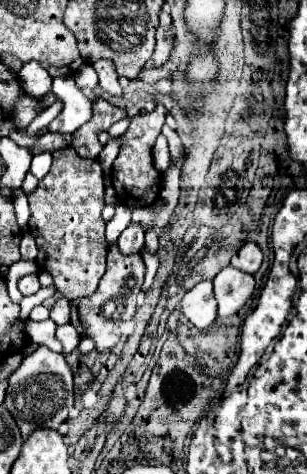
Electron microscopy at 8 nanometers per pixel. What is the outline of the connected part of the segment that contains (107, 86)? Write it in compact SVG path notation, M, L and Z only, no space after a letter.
M96 60L96 62L92 62L92 68L98 74L98 86L102 90L106 90L110 96L122 96L122 88L118 84L118 74L110 60Z

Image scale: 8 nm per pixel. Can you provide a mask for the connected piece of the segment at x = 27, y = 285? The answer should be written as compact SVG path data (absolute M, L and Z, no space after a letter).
M26 274L18 280L18 290L24 294L24 296L30 296L30 294L36 294L40 290L40 282L38 282L38 274Z

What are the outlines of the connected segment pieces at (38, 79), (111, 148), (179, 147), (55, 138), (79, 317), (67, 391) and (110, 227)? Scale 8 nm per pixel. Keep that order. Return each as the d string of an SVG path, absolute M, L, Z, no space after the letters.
M30 60L28 64L22 64L18 76L22 80L24 92L34 96L34 98L42 98L52 86L52 76L48 74L46 68L42 70L42 66L36 64L36 60Z
M112 138L112 140L102 148L102 152L98 154L98 162L100 162L100 166L102 166L102 172L104 172L104 178L106 178L106 180L110 180L112 162L116 160L116 156L118 156L118 142L116 142L116 138Z
M166 124L162 127L161 133L166 137L169 144L171 163L180 162L183 164L187 158L179 134Z
M48 132L48 134L44 134L44 136L32 146L32 150L34 150L34 154L48 152L48 150L52 152L52 150L58 150L58 148L68 146L70 140L72 140L70 134L52 134L52 132Z
M114 242L108 250L108 268L102 276L98 290L92 296L76 298L70 302L72 320L70 324L78 330L80 338L90 338L96 344L98 352L112 350L120 340L122 322L130 320L136 314L136 296L144 284L144 260L140 254L122 254L118 244Z
M40 344L32 354L26 354L22 364L10 374L4 406L14 416L22 438L28 438L36 428L58 428L74 406L74 374L66 358Z
M118 204L118 206L116 206L114 218L106 224L106 240L108 240L108 246L110 246L110 244L120 236L120 232L128 226L128 222L130 222L130 212L132 212L130 206L124 206L124 204Z

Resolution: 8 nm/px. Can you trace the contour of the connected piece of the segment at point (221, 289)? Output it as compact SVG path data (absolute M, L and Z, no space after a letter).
M228 266L214 278L214 298L218 302L218 316L230 318L238 314L254 292L254 278Z

